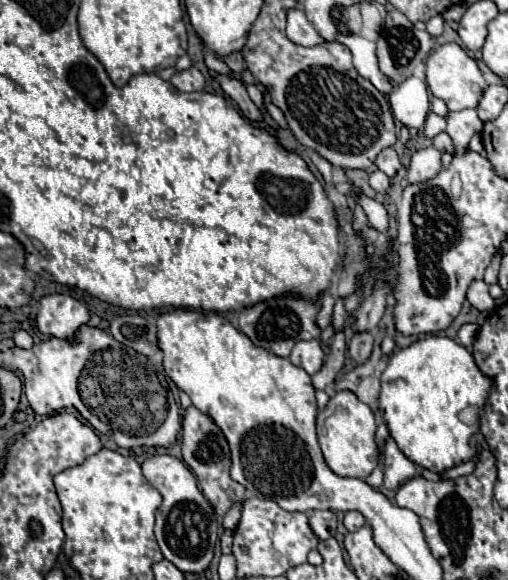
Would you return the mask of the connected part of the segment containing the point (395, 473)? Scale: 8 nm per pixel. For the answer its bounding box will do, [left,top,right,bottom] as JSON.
[385,439,417,489]

